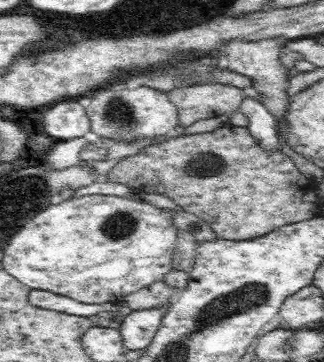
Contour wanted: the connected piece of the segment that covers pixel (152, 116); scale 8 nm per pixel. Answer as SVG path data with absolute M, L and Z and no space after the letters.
M145 84L138 88L98 90L91 96L91 105L85 109L91 121L91 131L100 137L116 141L131 142L133 140L156 138L166 135L178 125L177 109L173 106L164 91L159 91Z

